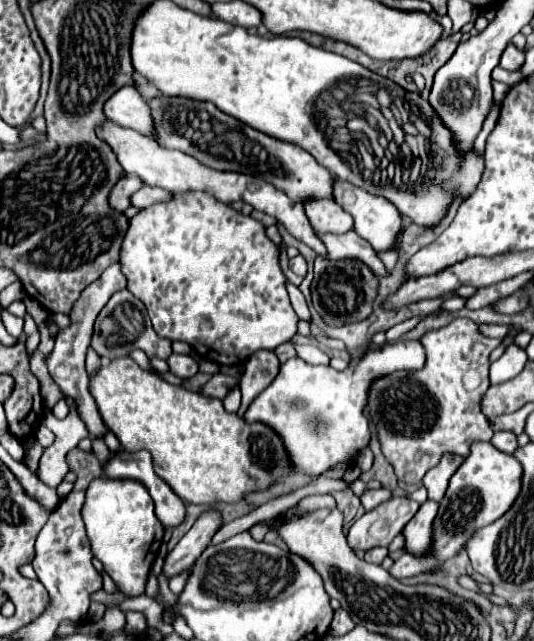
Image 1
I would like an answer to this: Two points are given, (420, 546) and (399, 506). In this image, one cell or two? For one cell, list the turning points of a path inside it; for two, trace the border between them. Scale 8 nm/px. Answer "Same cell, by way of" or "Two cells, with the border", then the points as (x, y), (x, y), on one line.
Two cells, with the border (402, 532), (404, 530), (404, 527), (408, 524), (408, 521), (411, 521), (414, 518), (414, 515), (416, 515), (421, 505)

